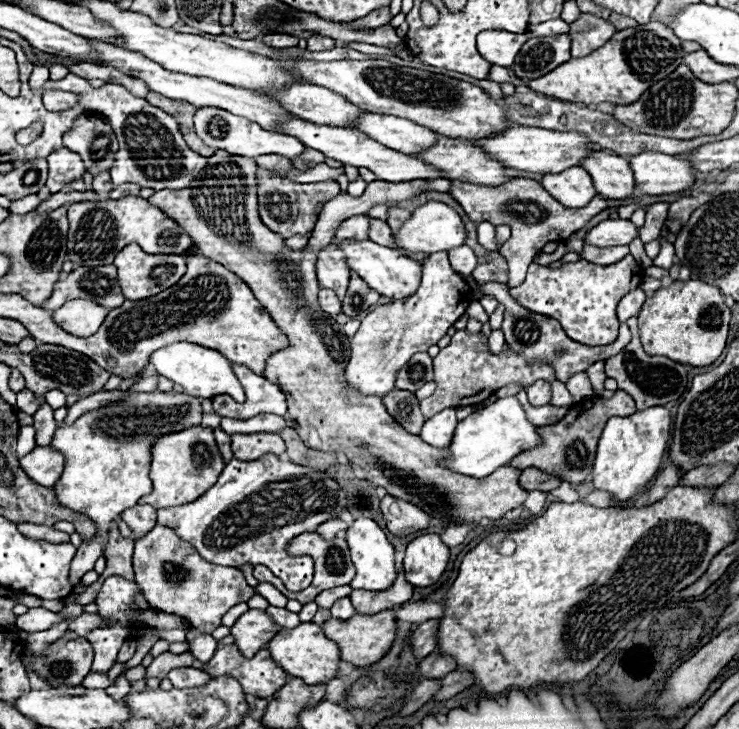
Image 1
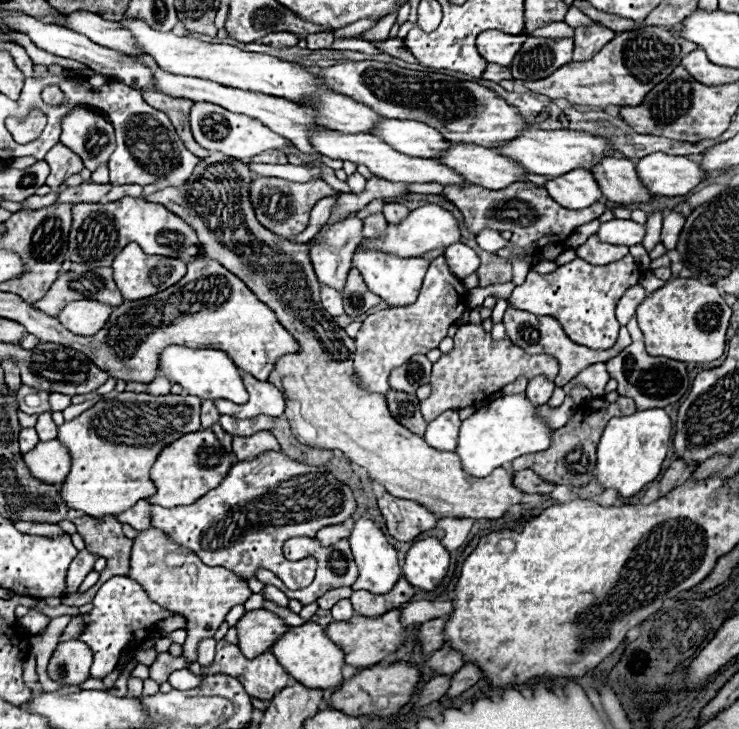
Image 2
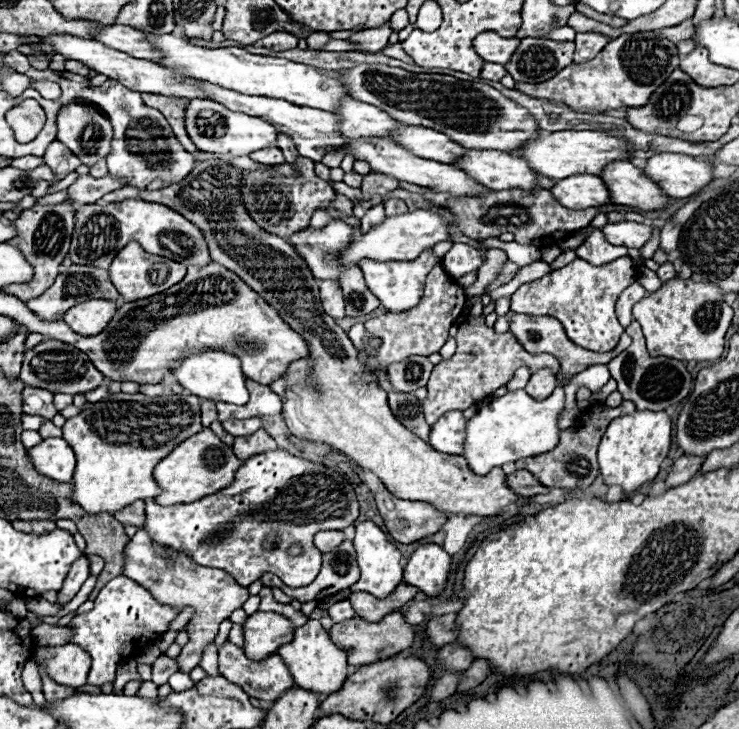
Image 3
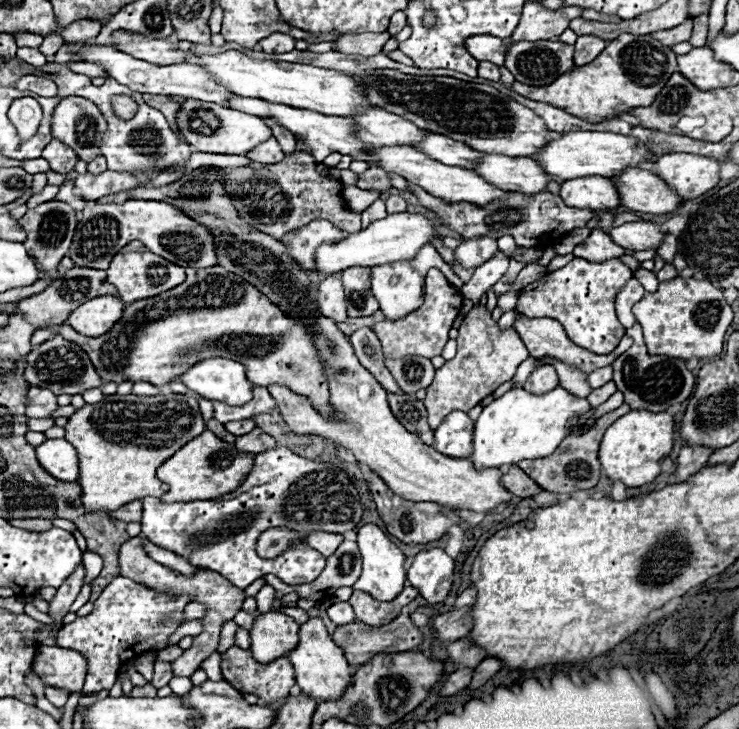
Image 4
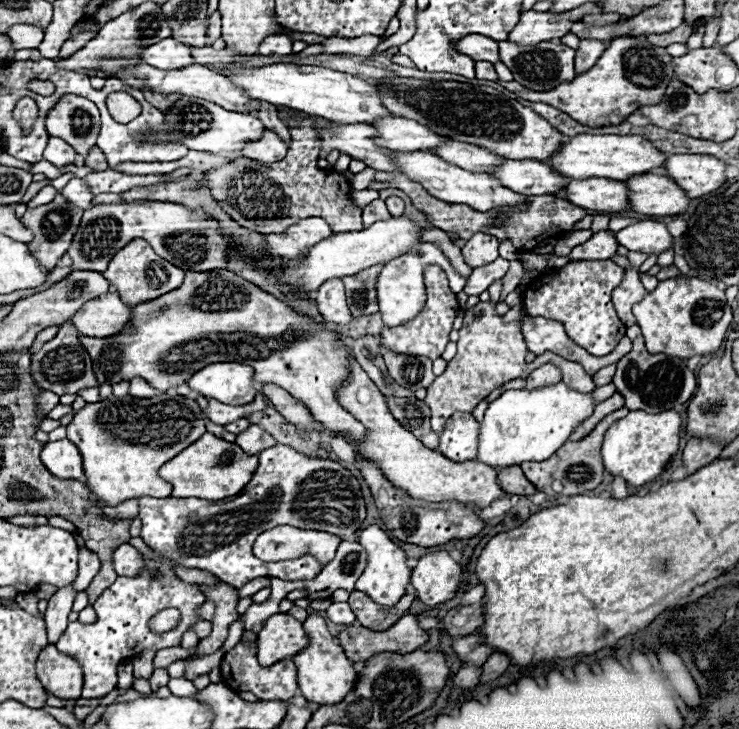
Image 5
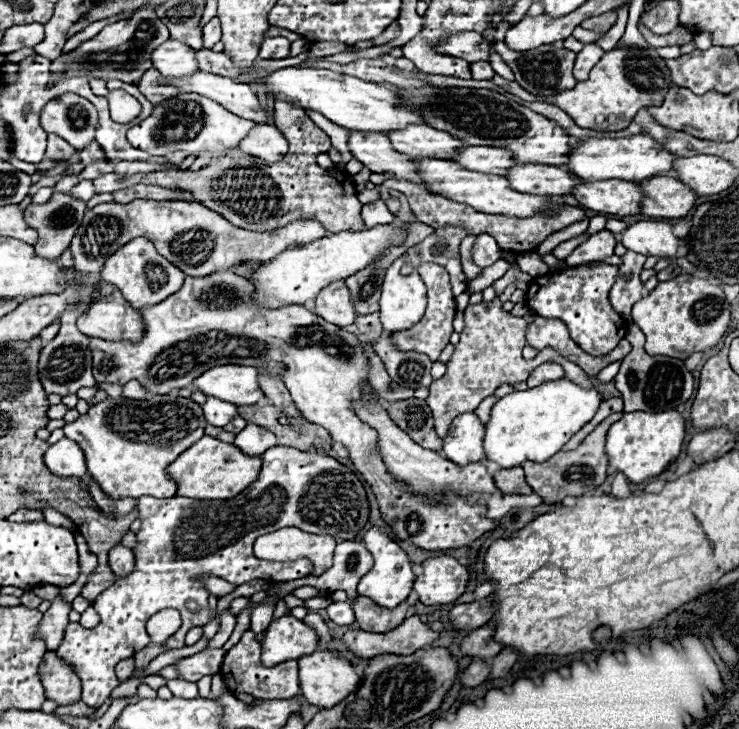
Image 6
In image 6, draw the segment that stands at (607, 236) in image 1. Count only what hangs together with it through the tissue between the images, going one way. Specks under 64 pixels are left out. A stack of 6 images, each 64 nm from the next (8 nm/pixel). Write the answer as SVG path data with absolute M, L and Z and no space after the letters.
M636 222L622 232L622 244L644 256L676 258L678 238L672 234L672 226L664 222Z

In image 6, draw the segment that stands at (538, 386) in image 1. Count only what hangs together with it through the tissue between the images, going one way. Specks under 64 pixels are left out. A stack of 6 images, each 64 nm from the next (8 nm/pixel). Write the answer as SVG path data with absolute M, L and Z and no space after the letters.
M546 362L542 366L538 366L530 376L528 376L528 388L536 388L544 382L552 382L556 378L562 378L564 376L564 370L560 364L554 364L554 362Z

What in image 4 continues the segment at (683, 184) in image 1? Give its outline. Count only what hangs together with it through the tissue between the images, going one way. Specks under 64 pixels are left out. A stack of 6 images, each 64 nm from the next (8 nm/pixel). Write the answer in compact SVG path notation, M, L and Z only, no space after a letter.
M684 152L658 156L654 162L654 172L684 200L702 196L720 180L718 160Z

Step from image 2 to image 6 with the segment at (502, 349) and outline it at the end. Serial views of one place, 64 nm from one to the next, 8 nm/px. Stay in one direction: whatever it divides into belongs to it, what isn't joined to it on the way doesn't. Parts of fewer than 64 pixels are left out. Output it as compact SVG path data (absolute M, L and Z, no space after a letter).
M496 298L492 302L480 302L480 304L468 304L464 310L464 330L460 332L460 342L456 344L456 350L452 358L446 362L446 374L430 384L430 396L428 396L428 406L432 408L434 416L434 428L440 438L448 434L448 426L452 418L456 418L462 412L474 412L476 406L490 394L500 384L516 384L524 382L528 374L534 368L545 362L555 362L564 369L564 378L570 382L576 382L578 386L592 388L590 376L580 370L574 362L560 356L552 348L544 348L538 352L538 356L532 360L522 358L522 348L526 344L526 326L528 322L524 318L516 318L508 312L502 310L502 302Z

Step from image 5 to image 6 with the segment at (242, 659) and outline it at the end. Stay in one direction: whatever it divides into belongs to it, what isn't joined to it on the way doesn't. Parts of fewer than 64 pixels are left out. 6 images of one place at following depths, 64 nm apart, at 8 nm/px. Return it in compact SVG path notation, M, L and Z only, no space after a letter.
M244 632L242 640L226 652L220 674L228 686L230 692L234 694L252 694L254 698L260 700L286 700L286 698L294 698L300 692L300 682L298 682L298 664L296 660L288 660L288 662L280 662L272 668L266 668L260 664L260 642L256 642L254 632Z

